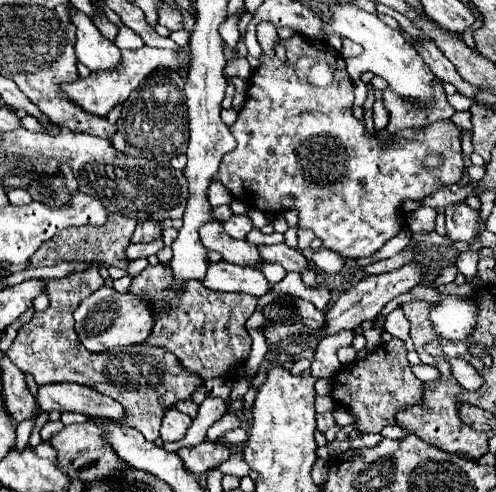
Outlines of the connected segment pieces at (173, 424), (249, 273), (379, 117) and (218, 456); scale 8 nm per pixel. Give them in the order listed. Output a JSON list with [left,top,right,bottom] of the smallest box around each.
[[160,408,192,442],[202,262,270,296],[374,100,388,130],[178,440,230,474]]

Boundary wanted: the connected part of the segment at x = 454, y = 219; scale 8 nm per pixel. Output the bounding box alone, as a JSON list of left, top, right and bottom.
[446,202,478,244]

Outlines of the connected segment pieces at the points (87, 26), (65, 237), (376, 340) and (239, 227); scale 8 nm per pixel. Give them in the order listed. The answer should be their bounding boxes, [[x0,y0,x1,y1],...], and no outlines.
[[72,10,122,72],[30,214,138,268],[363,328,383,352],[224,214,254,240]]

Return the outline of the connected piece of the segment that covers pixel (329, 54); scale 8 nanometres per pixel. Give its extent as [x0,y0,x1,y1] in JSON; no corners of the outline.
[216,22,464,258]

